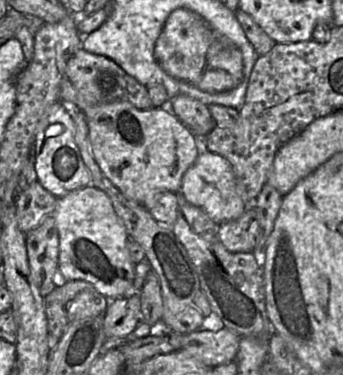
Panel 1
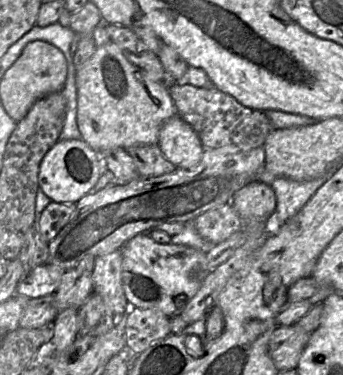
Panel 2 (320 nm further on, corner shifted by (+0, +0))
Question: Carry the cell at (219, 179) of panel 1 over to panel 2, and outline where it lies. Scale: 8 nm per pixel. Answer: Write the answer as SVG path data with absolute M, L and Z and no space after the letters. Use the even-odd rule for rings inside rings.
M178 114L163 124L157 144L171 163L184 169L196 166L205 149L197 133Z

